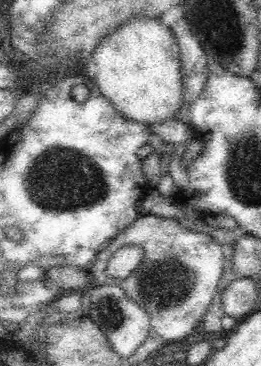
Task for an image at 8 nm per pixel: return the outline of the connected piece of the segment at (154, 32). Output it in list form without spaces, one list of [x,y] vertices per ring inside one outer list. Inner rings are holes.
[[[132,19],[130,23],[118,27],[108,37],[104,37],[98,49],[84,63],[80,73],[86,73],[98,86],[101,94],[114,106],[114,109],[128,120],[146,123],[148,126],[157,123],[176,121],[180,107],[184,102],[184,84],[182,84],[182,60],[180,44],[170,27],[160,23],[160,19]]]

